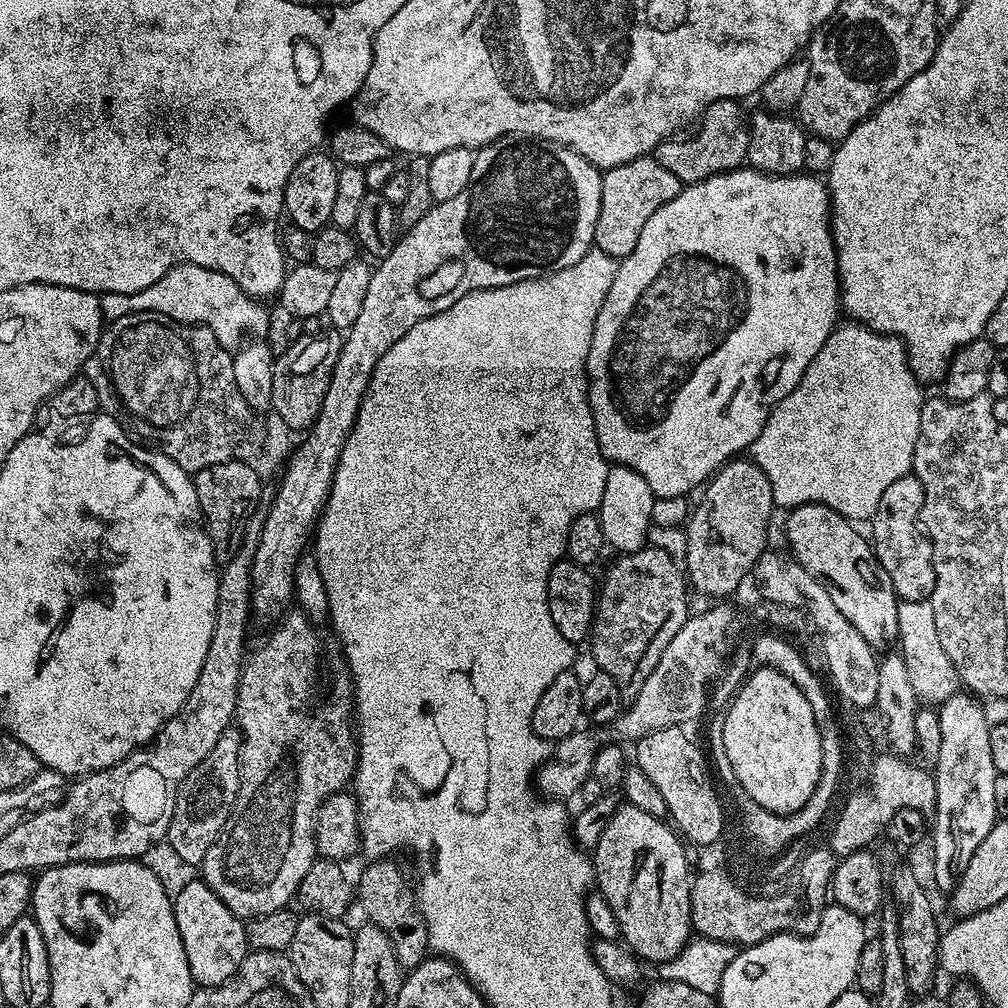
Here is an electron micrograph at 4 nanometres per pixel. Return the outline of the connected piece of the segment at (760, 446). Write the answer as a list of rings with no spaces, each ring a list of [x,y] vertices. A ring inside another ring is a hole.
[[[841,323],[830,334],[830,338],[822,346],[822,350],[818,350],[818,354],[814,354],[814,362],[810,362],[810,366],[806,366],[806,374],[802,374],[798,386],[794,386],[794,390],[790,390],[790,394],[786,394],[786,398],[782,398],[782,402],[778,402],[773,408],[766,426],[762,426],[762,434],[758,434],[758,438],[754,438],[750,458],[760,467],[762,474],[766,474],[772,491],[772,503],[777,509],[791,510],[803,504],[821,504],[830,506],[830,510],[842,514],[847,520],[868,522],[878,510],[878,502],[882,499],[882,494],[893,482],[898,482],[898,478],[912,472],[914,446],[918,442],[920,408],[924,405],[925,397],[920,396],[921,381],[916,379],[912,373],[912,367],[908,365],[908,353],[899,336],[884,336],[880,332],[870,330],[865,324],[847,323]]]

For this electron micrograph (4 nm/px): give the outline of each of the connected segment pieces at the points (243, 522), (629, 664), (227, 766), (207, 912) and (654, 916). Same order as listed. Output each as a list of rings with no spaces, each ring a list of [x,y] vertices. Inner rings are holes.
[[[231,460],[214,466],[206,466],[201,472],[195,473],[194,483],[200,503],[200,515],[204,521],[204,528],[208,531],[212,552],[216,555],[217,561],[228,560],[240,549],[240,544],[244,540],[244,531],[248,529],[248,521],[257,515],[256,503],[260,500],[260,476],[252,467],[251,463]]]
[[[645,546],[636,552],[626,552],[615,558],[617,560],[609,568],[604,584],[602,580],[598,590],[596,619],[590,633],[590,645],[592,644],[592,656],[596,659],[595,667],[610,674],[610,678],[618,682],[620,696],[625,702],[630,702],[638,694],[638,690],[642,690],[642,682],[646,682],[646,678],[654,674],[654,666],[658,666],[658,658],[662,658],[674,634],[678,634],[678,630],[682,630],[682,626],[688,621],[690,588],[686,583],[685,569],[678,563],[675,555],[664,549]]]
[[[229,726],[214,742],[214,750],[186,774],[176,791],[174,818],[170,818],[166,844],[172,847],[172,852],[184,864],[203,865],[206,850],[218,838],[218,834],[226,826],[232,813],[232,807],[240,785],[240,741],[242,737],[235,727]]]
[[[200,878],[181,886],[180,893],[174,896],[174,911],[193,985],[213,988],[231,980],[250,951],[244,933],[245,921],[235,916],[226,902],[222,902],[222,898],[218,898]]]
[[[625,803],[616,809],[610,822],[606,822],[606,830],[602,830],[602,838],[598,838],[590,856],[595,887],[599,895],[604,896],[606,902],[610,902],[610,910],[614,910],[614,918],[618,918],[623,943],[631,948],[641,961],[649,960],[653,966],[674,959],[694,936],[690,910],[692,880],[690,875],[688,876],[688,856],[684,853],[685,845],[681,837],[664,823],[661,817],[651,816],[632,804]]]

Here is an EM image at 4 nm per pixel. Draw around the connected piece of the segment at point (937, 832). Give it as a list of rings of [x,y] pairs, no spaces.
[[[960,690],[952,699],[939,705],[942,722],[942,750],[934,765],[936,778],[936,810],[930,824],[930,856],[938,858],[974,858],[974,850],[990,834],[998,819],[994,806],[994,778],[998,774],[994,761],[990,759],[990,725],[984,709],[975,695]]]

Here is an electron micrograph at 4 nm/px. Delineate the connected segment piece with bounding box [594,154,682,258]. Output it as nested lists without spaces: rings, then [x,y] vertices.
[[[655,155],[639,156],[630,162],[607,169],[602,175],[602,206],[598,210],[598,222],[594,230],[595,247],[601,248],[607,256],[623,258],[638,246],[642,226],[666,202],[678,198],[682,185],[670,170],[658,166]]]

